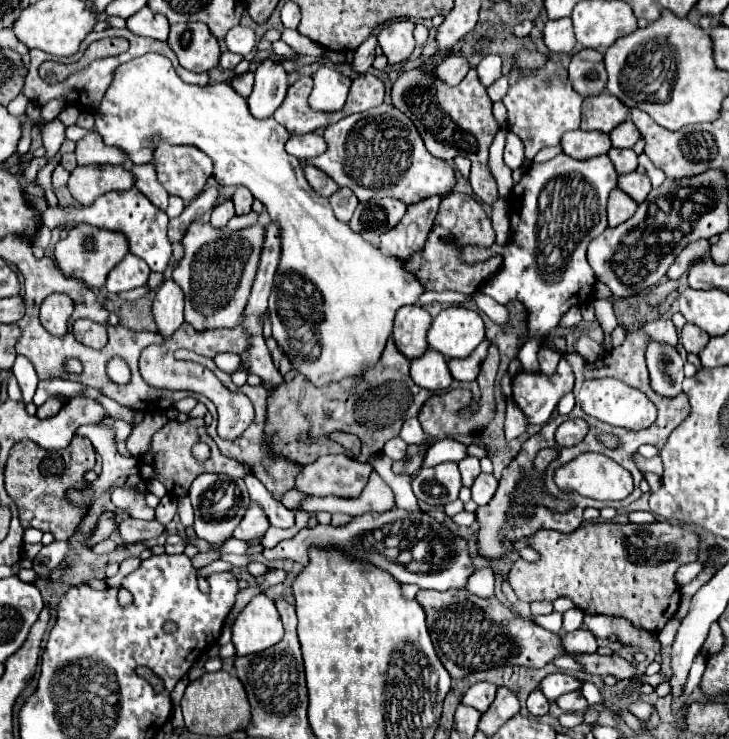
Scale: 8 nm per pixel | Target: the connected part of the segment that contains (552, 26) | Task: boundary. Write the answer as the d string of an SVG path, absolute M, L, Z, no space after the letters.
M569 17L547 21L543 29L543 41L551 53L573 53L577 41L573 35L573 23Z

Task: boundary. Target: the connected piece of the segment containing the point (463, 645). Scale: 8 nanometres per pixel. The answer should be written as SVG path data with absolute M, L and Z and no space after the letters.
M421 589L415 599L427 615L433 647L453 679L467 677L471 671L485 671L501 665L543 667L565 653L559 635L541 629L531 619L515 617L495 597L481 599L465 589L449 589L445 593Z

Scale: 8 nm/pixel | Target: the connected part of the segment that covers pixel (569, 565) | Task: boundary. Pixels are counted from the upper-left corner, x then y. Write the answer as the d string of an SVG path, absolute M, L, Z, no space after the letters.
M583 523L573 533L559 531L537 531L529 537L529 543L535 551L541 553L541 559L527 563L519 559L509 571L509 583L521 601L533 603L539 599L555 601L557 597L569 597L577 609L585 615L617 615L629 619L633 625L647 631L661 631L663 625L675 615L679 607L679 587L673 581L673 575L679 565L691 563L697 559L699 537L687 529L673 523L653 523L653 525L635 525L635 523Z

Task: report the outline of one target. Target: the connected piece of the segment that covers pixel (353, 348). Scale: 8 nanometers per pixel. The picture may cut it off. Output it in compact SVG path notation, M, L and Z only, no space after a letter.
M157 53L141 55L129 63L123 63L117 67L113 81L101 101L99 111L95 113L95 129L103 137L107 145L115 145L123 149L131 163L149 163L153 161L153 139L165 137L169 143L189 143L205 151L213 163L215 163L215 179L219 185L245 185L255 199L259 199L273 221L281 227L281 261L275 275L275 285L271 293L271 325L273 325L273 337L277 343L289 351L289 335L285 321L279 315L279 309L283 309L283 297L291 295L291 291L301 293L319 293L321 295L321 323L319 323L319 343L321 353L315 361L305 361L297 353L293 355L295 371L305 375L315 387L323 387L329 383L337 383L341 379L357 379L365 375L369 367L375 367L385 343L391 335L393 317L395 311L403 305L415 305L419 295L423 293L421 283L407 271L403 271L397 257L381 253L377 247L361 239L361 235L353 233L347 223L339 221L333 215L333 209L329 201L321 195L317 195L311 185L307 183L303 169L297 161L297 157L291 157L285 151L285 141L291 137L289 131L279 125L273 117L271 119L255 119L249 113L247 101L229 85L229 83L209 83L207 87L189 85L179 79L175 73L173 63Z

